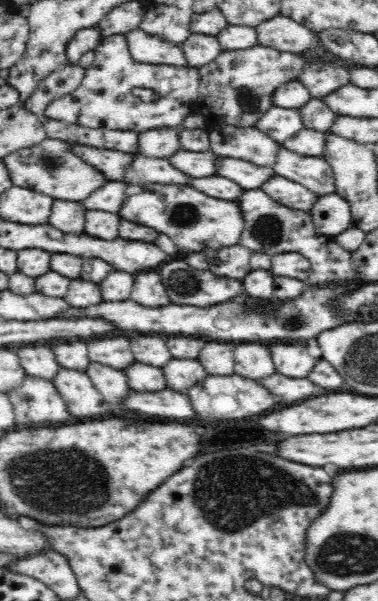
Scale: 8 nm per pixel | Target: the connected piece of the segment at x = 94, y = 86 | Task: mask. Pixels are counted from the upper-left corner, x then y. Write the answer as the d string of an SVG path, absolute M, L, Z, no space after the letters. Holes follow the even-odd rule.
M123 34L105 36L93 52L93 65L84 71L81 85L70 94L55 98L44 113L47 117L91 129L141 133L148 129L176 128L189 114L195 112L194 104L199 99L201 79L199 69L135 61L130 56ZM145 89L157 93L157 99L139 97Z

